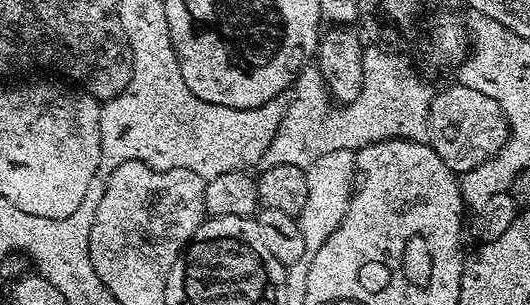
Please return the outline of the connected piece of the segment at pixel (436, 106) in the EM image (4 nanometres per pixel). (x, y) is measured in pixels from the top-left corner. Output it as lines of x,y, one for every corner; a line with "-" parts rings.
453,83
441,89
431,101
429,111
428,143
438,153
438,157
457,175
470,172
482,164
505,145
509,135
509,123
492,97
486,93

